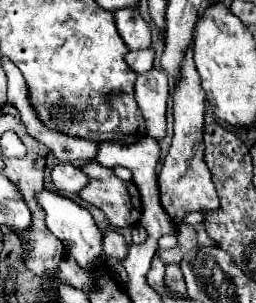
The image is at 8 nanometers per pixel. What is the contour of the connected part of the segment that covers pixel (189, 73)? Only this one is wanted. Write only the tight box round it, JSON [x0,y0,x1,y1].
[158,47,218,225]

